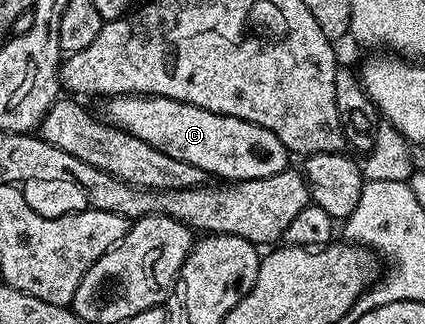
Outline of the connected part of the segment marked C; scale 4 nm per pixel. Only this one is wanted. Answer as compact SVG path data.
M126 95L108 98L104 105L103 117L110 125L151 143L163 155L183 159L183 163L191 163L191 167L199 167L210 178L225 183L267 179L267 175L279 175L279 171L291 165L291 154L283 139L275 131L267 131L267 127L259 127L247 119L219 115L166 97Z

